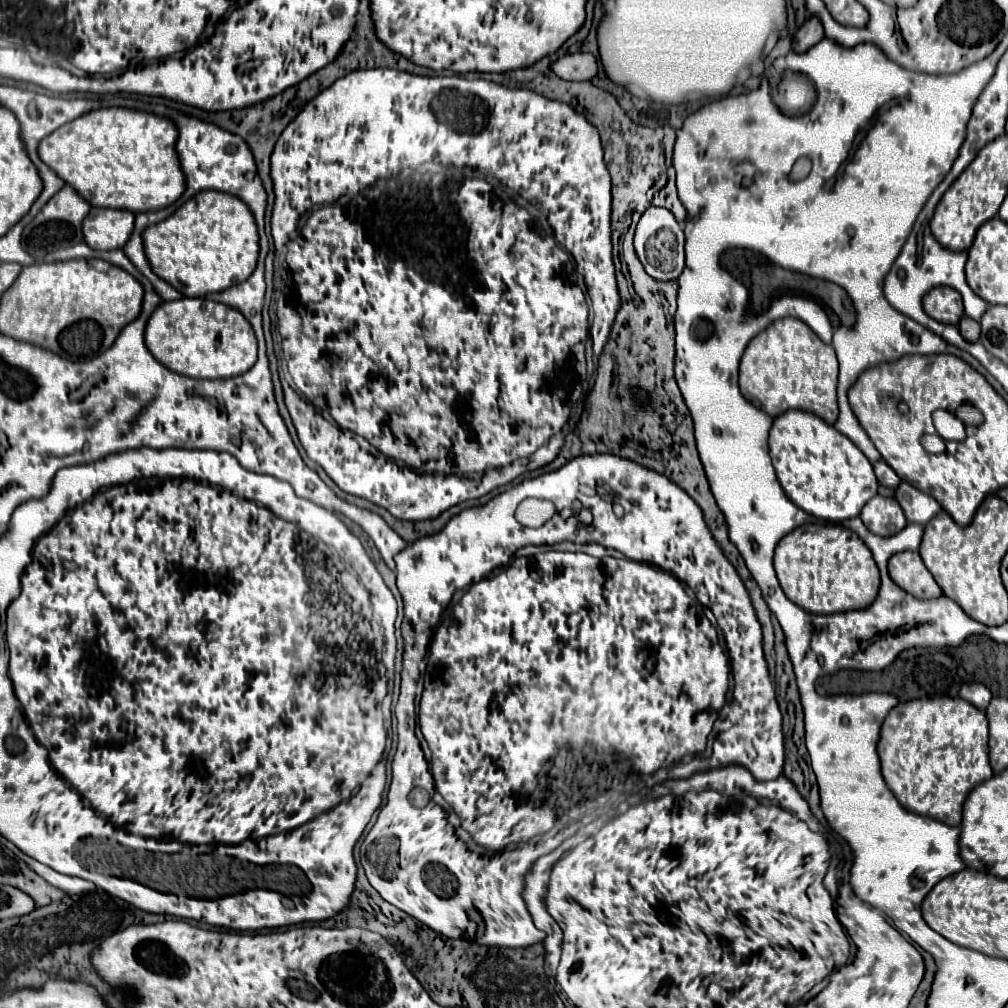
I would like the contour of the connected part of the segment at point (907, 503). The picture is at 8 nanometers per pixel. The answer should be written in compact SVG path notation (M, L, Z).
M907 481L899 483L895 491L895 499L901 503L901 509L905 511L905 517L909 523L925 525L929 519L933 519L933 515L941 511L941 505L931 495L919 491Z

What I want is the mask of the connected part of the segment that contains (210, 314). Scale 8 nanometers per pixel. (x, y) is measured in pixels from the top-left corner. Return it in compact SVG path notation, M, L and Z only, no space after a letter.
M177 299L161 303L147 321L145 345L169 371L193 379L235 377L257 361L257 339L249 321L233 307L209 299Z

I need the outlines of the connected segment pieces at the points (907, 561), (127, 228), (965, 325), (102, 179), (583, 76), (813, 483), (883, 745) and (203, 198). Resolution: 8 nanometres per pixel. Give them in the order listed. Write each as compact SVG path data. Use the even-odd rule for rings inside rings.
M917 551L895 553L889 559L889 575L901 589L919 599L941 597L941 587L937 585Z
M89 211L81 229L83 241L99 251L121 249L133 231L133 219L125 211Z
M963 317L963 319L961 319L961 323L959 323L959 331L961 331L963 339L967 339L967 341L977 341L979 335L981 335L981 327L979 327L979 323L973 321L973 319L969 319L969 317Z
M125 107L97 109L77 117L73 123L59 127L53 135L39 143L39 159L49 165L69 187L73 187L91 207L103 209L127 209L133 213L157 211L175 203L185 191L185 175L179 169L179 159L175 155L177 127L165 119L143 111L133 111Z
M575 53L557 59L551 71L567 81L589 81L597 75L597 59L591 53Z
M789 409L775 417L769 431L769 454L785 495L813 517L831 521L857 517L863 505L877 495L869 459L843 433L813 413Z
M959 697L913 699L893 707L883 721L877 753L881 759L883 779L897 797L897 801L907 811L933 817L945 825L961 823L961 809L965 797L973 787L977 787L993 775L987 747L987 717L983 711L977 711L977 707L965 703Z
M201 191L193 199L185 201L173 215L169 215L169 219L147 227L141 237L145 257L153 273L185 297L205 297L207 293L225 291L245 281L253 273L259 255L259 237L253 215L249 215L249 209L245 209L239 199L233 199L221 191Z

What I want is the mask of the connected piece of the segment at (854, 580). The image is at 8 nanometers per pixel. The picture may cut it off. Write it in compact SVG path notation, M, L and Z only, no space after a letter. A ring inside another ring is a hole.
M801 525L775 549L775 571L785 595L809 613L841 613L869 607L879 591L879 569L857 533L841 525Z

